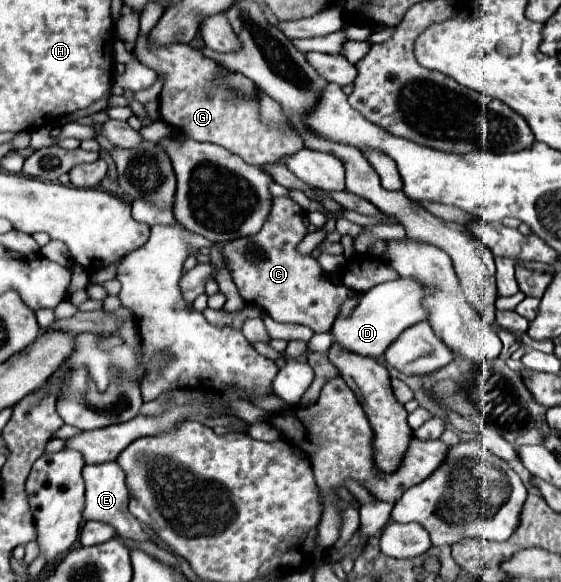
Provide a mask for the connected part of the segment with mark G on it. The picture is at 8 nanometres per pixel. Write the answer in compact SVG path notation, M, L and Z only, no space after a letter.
M139 37L137 39L137 59L163 77L163 89L159 95L161 119L177 131L183 129L183 133L189 139L221 145L221 147L229 149L231 153L239 155L241 159L245 159L249 165L275 163L279 157L293 155L303 147L303 139L293 129L269 127L259 119L259 89L253 81L249 81L245 75L241 75L237 71L223 75L223 65L211 57L205 57L199 49L193 49L191 45L181 45L181 43L167 45L167 47L149 47L147 39Z

